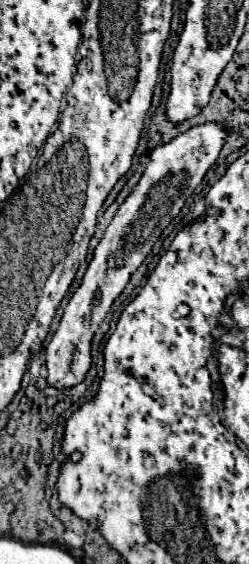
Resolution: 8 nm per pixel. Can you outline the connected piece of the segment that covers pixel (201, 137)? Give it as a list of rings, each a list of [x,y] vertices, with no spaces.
[[[204,123],[192,127],[190,131],[174,137],[170,143],[156,147],[150,155],[150,163],[130,193],[130,197],[120,205],[106,235],[94,249],[94,257],[86,269],[82,285],[74,291],[70,303],[64,309],[62,321],[46,347],[46,369],[48,383],[56,389],[78,385],[90,369],[90,341],[108,315],[112,303],[124,291],[130,275],[140,267],[146,255],[152,251],[162,229],[180,213],[186,199],[202,183],[206,171],[214,165],[220,155],[222,145],[230,127],[222,123]]]

